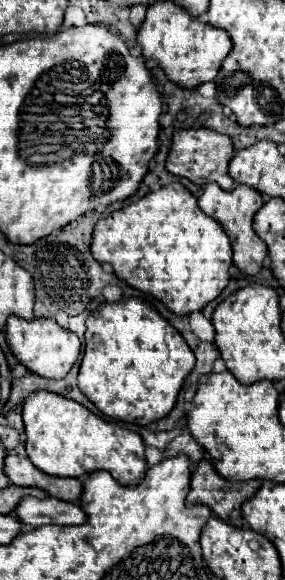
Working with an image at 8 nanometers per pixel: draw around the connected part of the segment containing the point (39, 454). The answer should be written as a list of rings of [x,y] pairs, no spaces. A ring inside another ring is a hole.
[[[44,390],[34,392],[24,402],[22,416],[26,426],[26,454],[38,470],[60,478],[80,478],[82,474],[90,474],[94,470],[106,470],[124,486],[136,486],[140,484],[140,480],[144,480],[148,464],[144,460],[144,442],[136,432],[120,428],[118,424],[92,414],[88,408],[84,408],[74,400]]]

